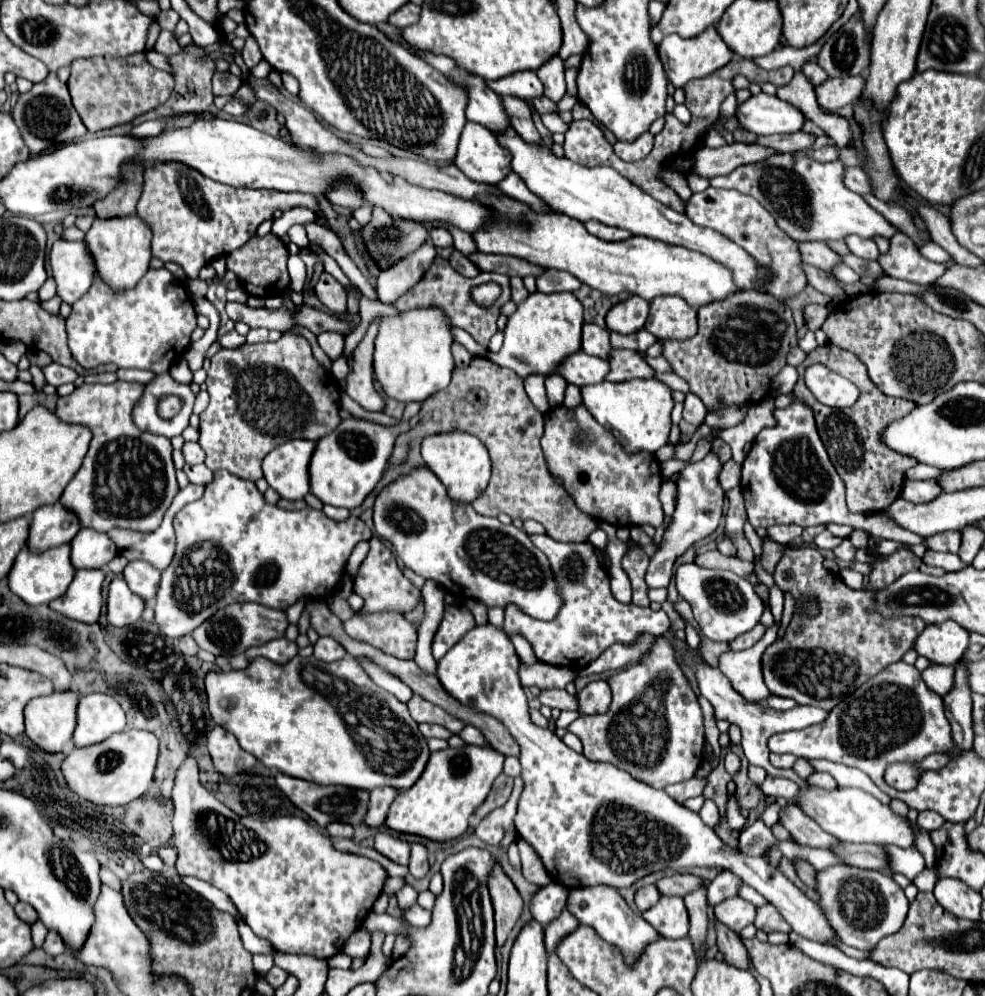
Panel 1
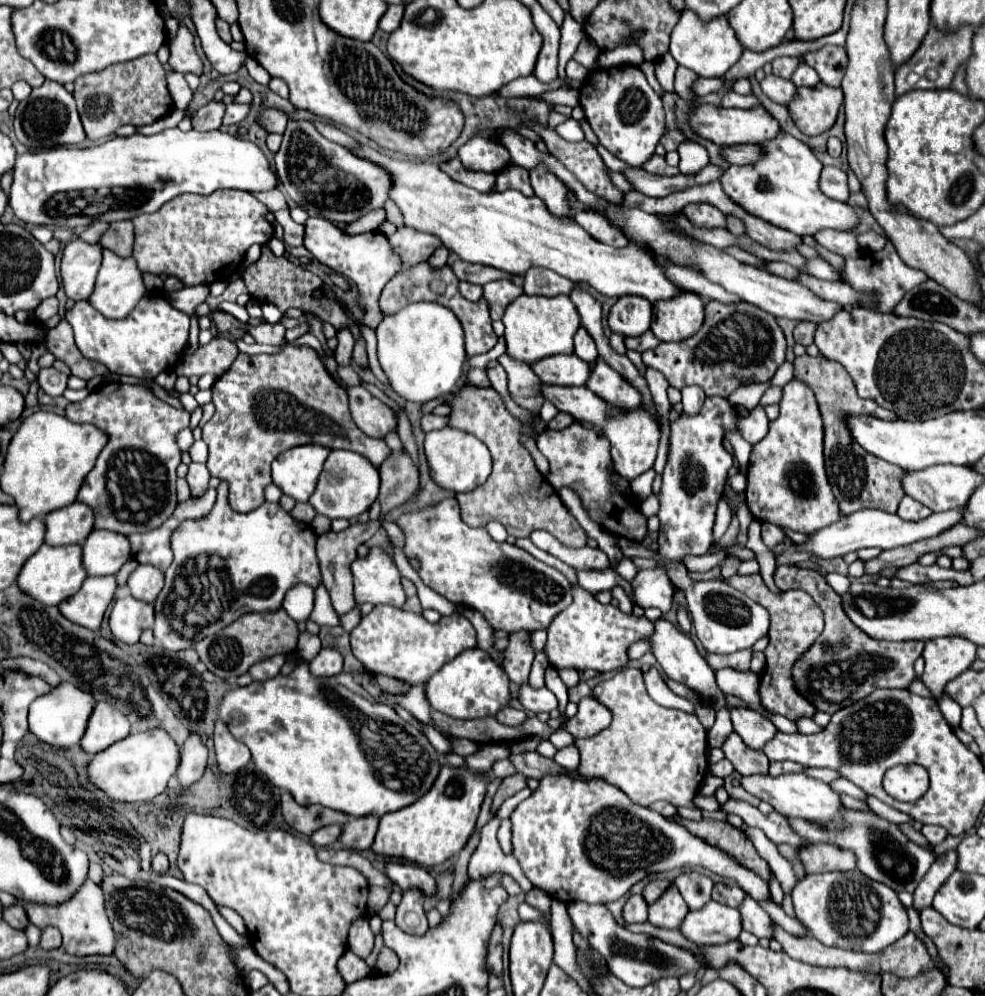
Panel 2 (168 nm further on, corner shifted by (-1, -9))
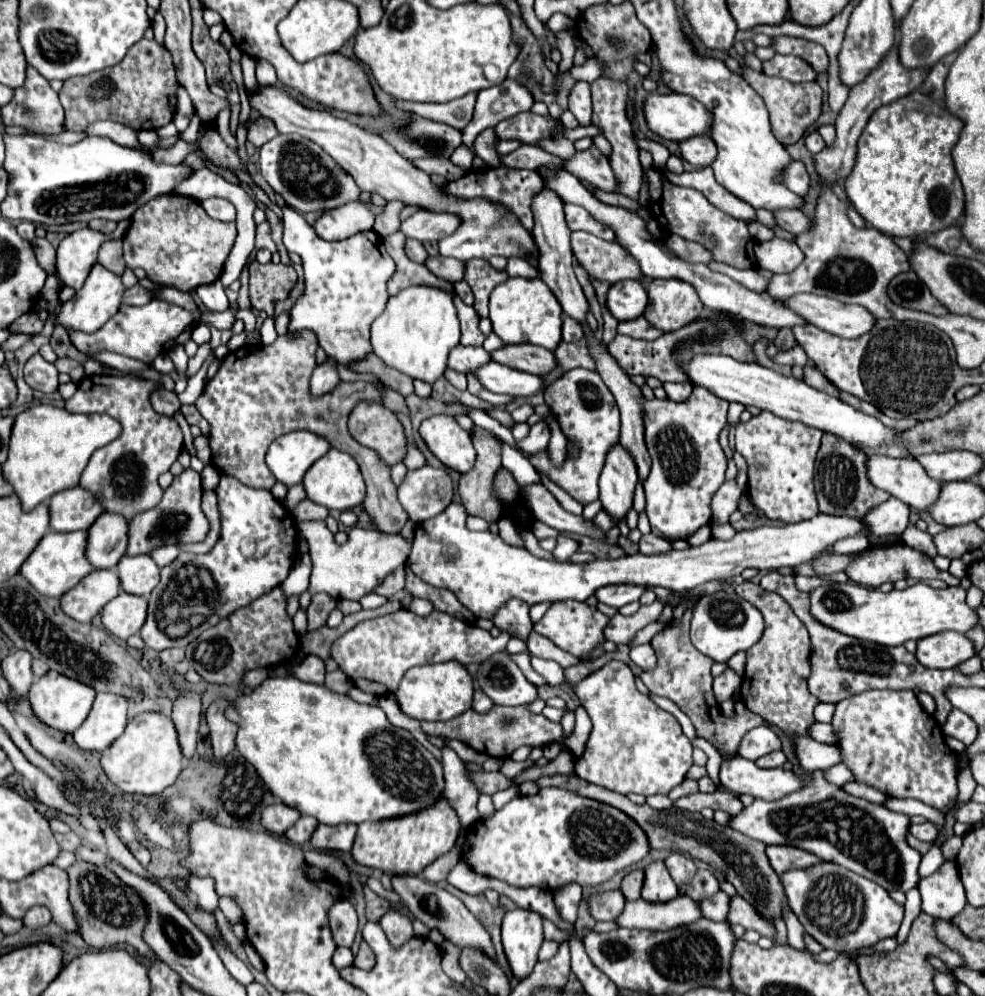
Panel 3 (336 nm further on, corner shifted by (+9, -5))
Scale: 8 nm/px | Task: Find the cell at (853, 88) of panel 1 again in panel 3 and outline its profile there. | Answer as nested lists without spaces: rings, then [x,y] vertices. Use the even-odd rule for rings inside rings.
[[[749,67],[741,75],[765,99],[765,105],[767,105],[769,115],[771,115],[771,129],[775,131],[775,137],[783,145],[797,143],[811,127],[815,127],[817,119],[821,117],[821,109],[823,109],[823,89],[819,87],[817,81],[795,85],[795,83],[779,81],[777,77],[767,77],[765,73],[755,73]]]

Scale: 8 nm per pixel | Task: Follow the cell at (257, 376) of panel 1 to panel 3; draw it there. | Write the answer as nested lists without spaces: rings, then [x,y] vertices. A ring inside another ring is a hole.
[[[299,331],[299,333],[289,333],[279,337],[273,345],[245,345],[233,353],[229,353],[221,365],[219,371],[215,373],[215,377],[207,383],[203,395],[197,399],[197,409],[203,415],[203,419],[207,419],[211,431],[209,431],[209,443],[211,443],[211,463],[225,475],[231,475],[235,479],[239,479],[243,485],[251,487],[251,489],[271,489],[275,485],[275,477],[273,473],[267,473],[267,465],[263,461],[265,451],[269,449],[269,445],[281,437],[287,435],[291,431],[311,431],[323,439],[327,439],[331,443],[331,447],[349,453],[361,467],[363,479],[367,483],[367,497],[363,501],[367,513],[373,517],[373,521],[377,523],[379,531],[383,533],[399,533],[399,529],[407,523],[407,513],[403,511],[403,507],[397,501],[397,487],[391,481],[391,467],[387,467],[385,461],[381,461],[379,453],[375,453],[373,449],[367,449],[363,445],[359,445],[347,427],[347,417],[351,413],[351,409],[355,407],[357,401],[361,399],[371,399],[371,401],[379,401],[381,403],[381,393],[377,387],[373,387],[369,381],[353,381],[353,383],[339,383],[339,387],[335,387],[333,391],[325,393],[325,395],[313,395],[309,381],[311,381],[311,373],[317,367],[315,361],[315,351],[317,351],[317,337],[311,331]]]

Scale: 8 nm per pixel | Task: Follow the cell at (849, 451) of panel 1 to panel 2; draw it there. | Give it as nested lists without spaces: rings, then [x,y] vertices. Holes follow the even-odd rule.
[[[801,355],[795,357],[793,361],[795,367],[795,375],[797,379],[805,381],[813,393],[815,399],[819,403],[821,415],[823,415],[823,423],[825,423],[825,469],[827,469],[827,479],[829,485],[839,501],[839,509],[843,515],[851,515],[859,509],[879,509],[885,513],[895,513],[899,507],[899,501],[903,499],[903,487],[901,487],[901,477],[905,475],[901,467],[897,465],[889,465],[887,461],[881,461],[879,457],[869,455],[865,449],[861,449],[851,437],[849,437],[849,429],[845,425],[843,415],[845,413],[871,413],[873,417],[879,419],[897,419],[895,413],[891,413],[889,409],[883,409],[881,405],[873,403],[873,401],[865,401],[857,395],[851,377],[847,375],[847,371],[837,365],[831,359],[825,359],[823,355],[819,357],[809,357],[809,355]]]

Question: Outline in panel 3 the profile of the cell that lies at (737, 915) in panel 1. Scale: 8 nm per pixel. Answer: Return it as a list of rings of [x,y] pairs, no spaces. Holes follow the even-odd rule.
[[[675,897],[667,905],[651,905],[643,899],[627,901],[625,911],[619,915],[619,927],[649,929],[649,931],[669,931],[675,927],[691,925],[703,919],[699,903],[691,897]]]

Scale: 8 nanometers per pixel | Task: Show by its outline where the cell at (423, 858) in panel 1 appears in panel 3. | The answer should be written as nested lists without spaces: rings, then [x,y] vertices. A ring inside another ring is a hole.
[[[389,909],[381,917],[379,925],[383,927],[383,931],[387,933],[389,941],[395,947],[403,945],[403,941],[407,941],[407,939],[413,937],[413,921],[411,921],[411,917],[405,915],[405,913],[401,913],[401,911],[397,911],[397,909]]]

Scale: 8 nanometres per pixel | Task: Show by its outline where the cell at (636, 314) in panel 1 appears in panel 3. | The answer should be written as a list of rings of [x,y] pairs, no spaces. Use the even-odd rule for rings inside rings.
[[[619,281],[607,293],[607,309],[617,321],[633,321],[647,307],[647,291],[637,281]]]

